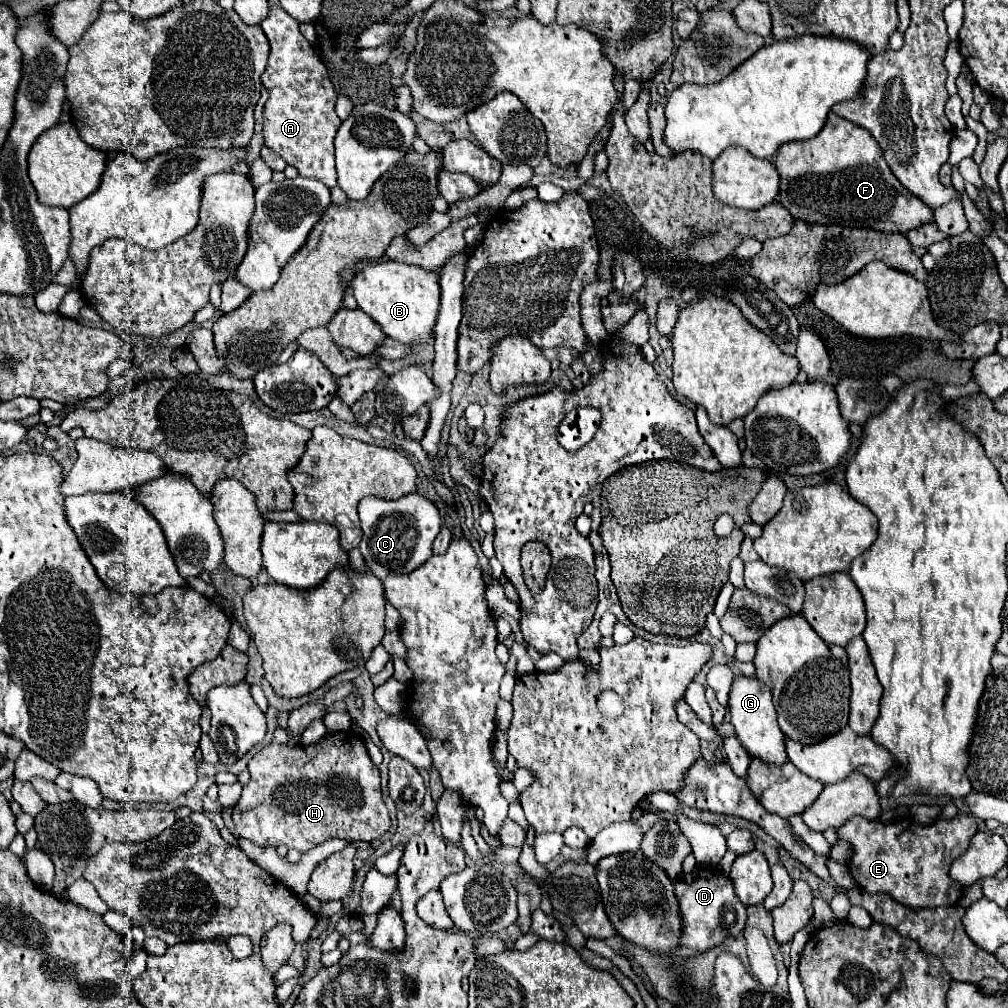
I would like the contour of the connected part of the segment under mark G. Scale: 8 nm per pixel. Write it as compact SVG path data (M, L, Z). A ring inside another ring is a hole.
M736 677L732 691L730 691L730 723L736 731L738 741L742 743L744 751L750 757L760 759L766 765L784 765L788 761L786 755L786 737L782 737L782 731L776 721L776 709L772 705L772 693L766 685L762 685L754 677Z

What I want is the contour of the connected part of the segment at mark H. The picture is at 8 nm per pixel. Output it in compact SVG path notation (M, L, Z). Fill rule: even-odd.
M354 731L328 733L322 741L306 747L270 743L248 761L248 771L252 779L244 787L238 803L234 805L232 821L236 825L238 835L250 839L254 845L260 847L286 845L288 849L304 853L334 837L370 843L382 837L390 827L390 817L380 789L380 771L370 761L364 739Z

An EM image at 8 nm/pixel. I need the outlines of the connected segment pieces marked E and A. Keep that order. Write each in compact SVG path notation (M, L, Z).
M956 815L954 819L936 819L932 825L916 825L912 819L902 819L894 823L880 823L880 821L866 821L864 817L852 817L848 825L842 825L838 829L838 837L852 843L852 859L848 863L850 875L854 877L856 885L862 887L866 893L888 893L894 901L900 905L912 907L912 909L934 909L934 907L952 907L962 897L962 885L950 879L948 869L954 859L958 859L962 853L966 853L972 837L976 835L978 825L974 817L970 815Z
M272 7L260 27L270 41L268 67L262 75L262 83L270 93L264 109L264 143L288 165L296 167L302 177L318 179L328 187L336 187L334 135L342 121L334 113L336 91L328 71L300 33L298 21L282 7Z

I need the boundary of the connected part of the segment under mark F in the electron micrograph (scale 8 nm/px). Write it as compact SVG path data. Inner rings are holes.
M834 113L828 115L824 129L808 141L792 141L782 145L774 157L780 173L780 203L792 217L816 225L840 225L850 229L874 229L882 233L908 233L926 223L934 223L934 213L918 197L914 197L890 171L882 151L868 129L858 127Z

